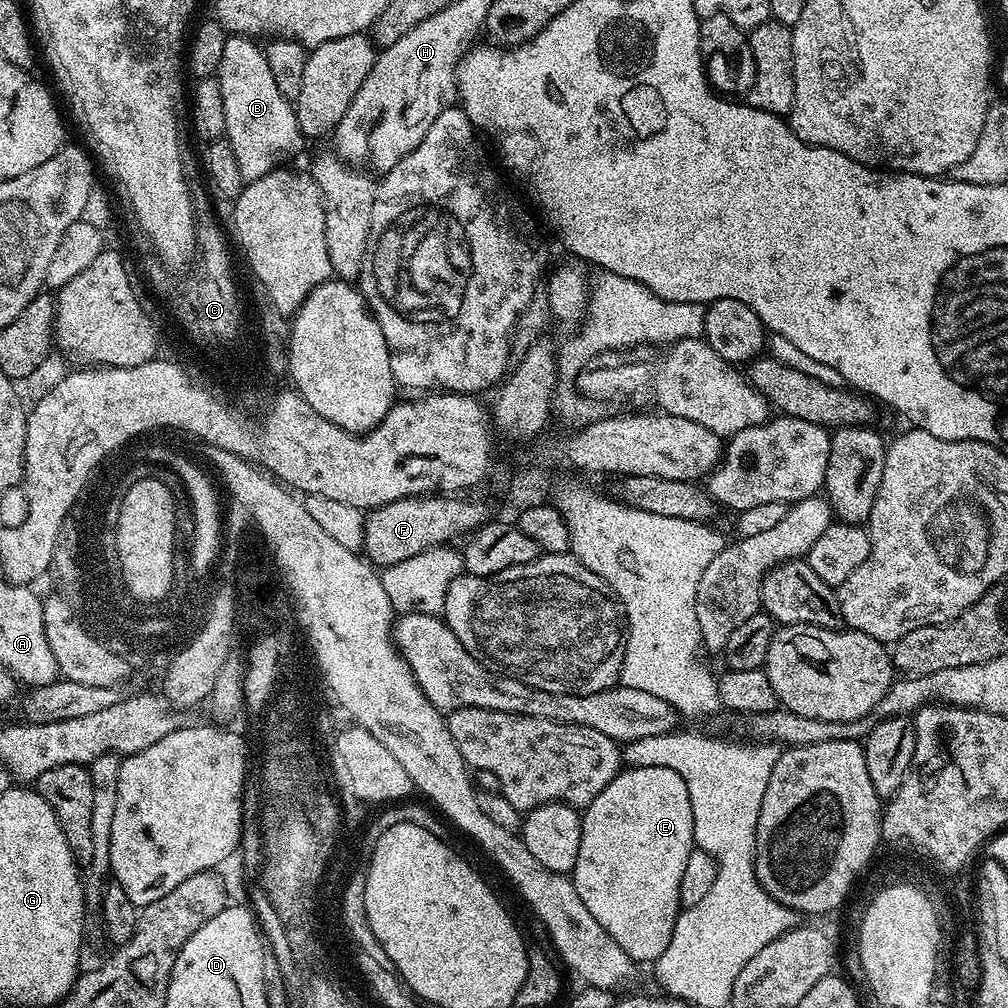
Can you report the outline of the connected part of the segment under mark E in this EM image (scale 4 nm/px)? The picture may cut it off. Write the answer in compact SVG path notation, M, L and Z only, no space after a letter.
M666 766L629 767L627 770L621 770L610 782L610 786L606 786L606 790L602 790L602 794L598 794L598 798L594 798L594 802L590 802L588 807L583 809L582 819L584 821L582 846L578 846L578 862L570 874L572 885L578 890L578 898L582 898L582 902L586 902L586 910L590 910L590 914L594 914L594 918L598 918L602 930L606 930L606 934L610 934L610 938L614 938L614 942L618 942L618 946L622 946L622 950L633 962L640 962L640 960L656 961L662 954L662 950L666 950L666 946L670 946L676 918L682 911L680 907L682 874L686 870L686 858L690 858L690 854L694 850L692 838L694 818L692 817L692 803L690 802L690 794L686 790L686 782L682 782L680 775Z

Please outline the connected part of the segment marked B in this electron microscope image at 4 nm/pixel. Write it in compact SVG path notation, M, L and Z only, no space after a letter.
M229 35L222 62L218 73L218 81L221 86L222 103L225 106L225 132L228 145L234 150L238 158L238 166L242 170L242 178L245 182L261 180L266 174L277 171L287 162L291 156L296 156L303 150L306 138L300 132L296 121L296 109L282 96L278 90L274 77L270 74L270 67L267 66L265 49L255 39L247 36Z

